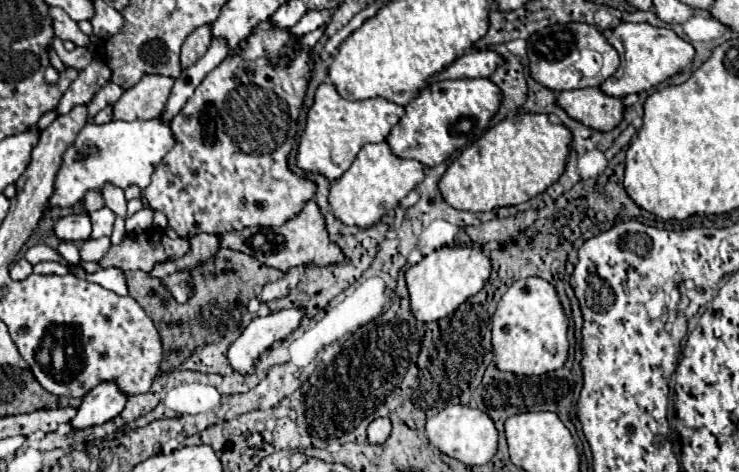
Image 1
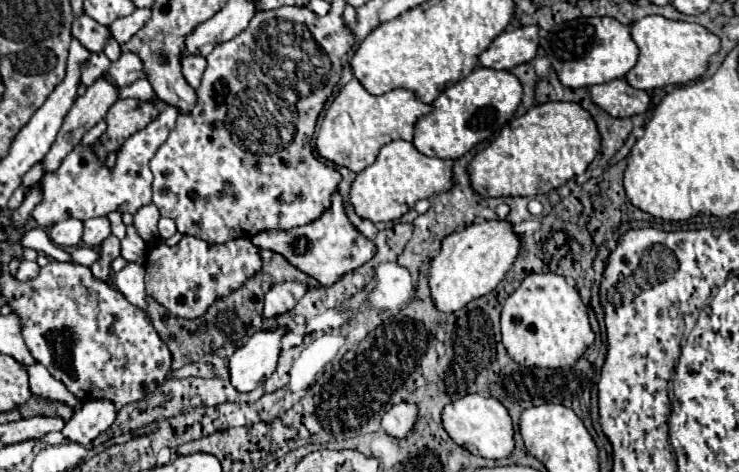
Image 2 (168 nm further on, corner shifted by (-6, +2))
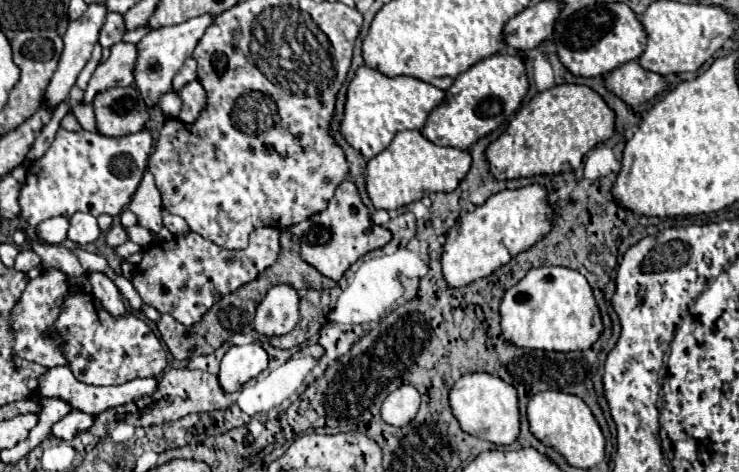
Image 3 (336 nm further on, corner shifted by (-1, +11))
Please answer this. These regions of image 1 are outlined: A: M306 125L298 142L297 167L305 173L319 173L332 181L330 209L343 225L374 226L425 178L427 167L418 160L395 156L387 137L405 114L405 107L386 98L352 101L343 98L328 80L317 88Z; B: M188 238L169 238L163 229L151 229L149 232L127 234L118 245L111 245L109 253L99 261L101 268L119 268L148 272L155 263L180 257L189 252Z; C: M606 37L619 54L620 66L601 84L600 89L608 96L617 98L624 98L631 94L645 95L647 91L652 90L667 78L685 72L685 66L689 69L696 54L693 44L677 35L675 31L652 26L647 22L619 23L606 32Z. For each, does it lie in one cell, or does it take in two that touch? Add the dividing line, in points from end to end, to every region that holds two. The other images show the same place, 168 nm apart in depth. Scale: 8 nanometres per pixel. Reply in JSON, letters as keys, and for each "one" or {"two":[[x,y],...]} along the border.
{"A":{"two":[[385,142],[367,143],[356,154],[348,168],[332,181]]},"B":"one","C":"one"}

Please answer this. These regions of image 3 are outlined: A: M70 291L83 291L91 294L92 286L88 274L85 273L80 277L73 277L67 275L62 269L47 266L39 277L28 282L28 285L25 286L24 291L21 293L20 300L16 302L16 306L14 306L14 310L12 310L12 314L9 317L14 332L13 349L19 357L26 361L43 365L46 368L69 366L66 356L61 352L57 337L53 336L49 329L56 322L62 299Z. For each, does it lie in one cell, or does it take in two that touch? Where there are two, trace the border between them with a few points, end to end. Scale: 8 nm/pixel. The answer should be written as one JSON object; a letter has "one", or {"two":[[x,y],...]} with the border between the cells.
{"A":"one"}

